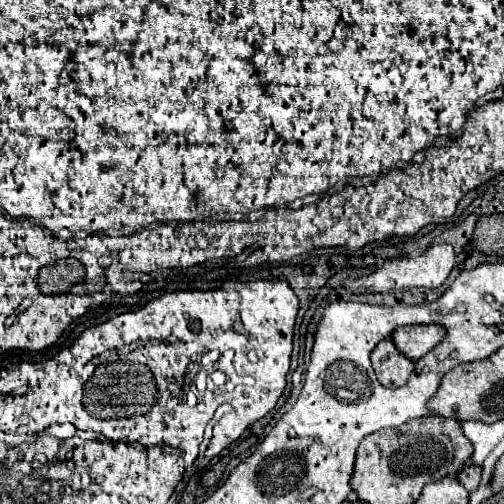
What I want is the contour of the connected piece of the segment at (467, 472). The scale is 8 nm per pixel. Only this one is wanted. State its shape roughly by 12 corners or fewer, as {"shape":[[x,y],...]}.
{"shape":[[469,464],[457,474],[469,492],[477,490],[481,468]]}

